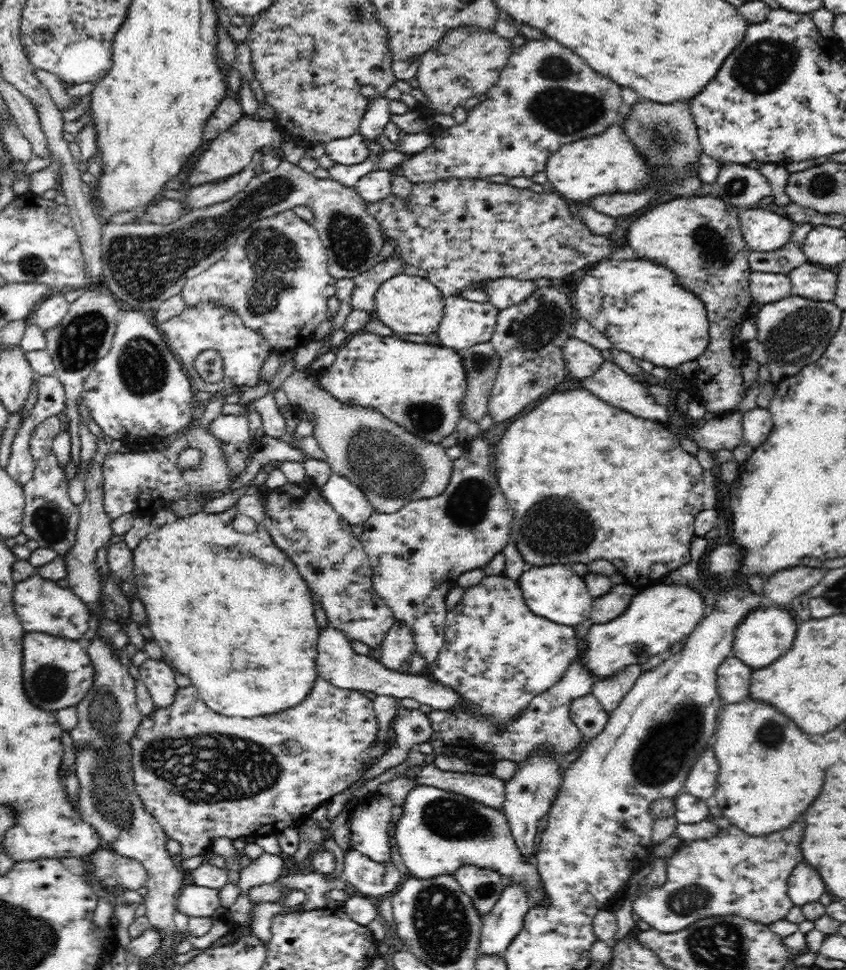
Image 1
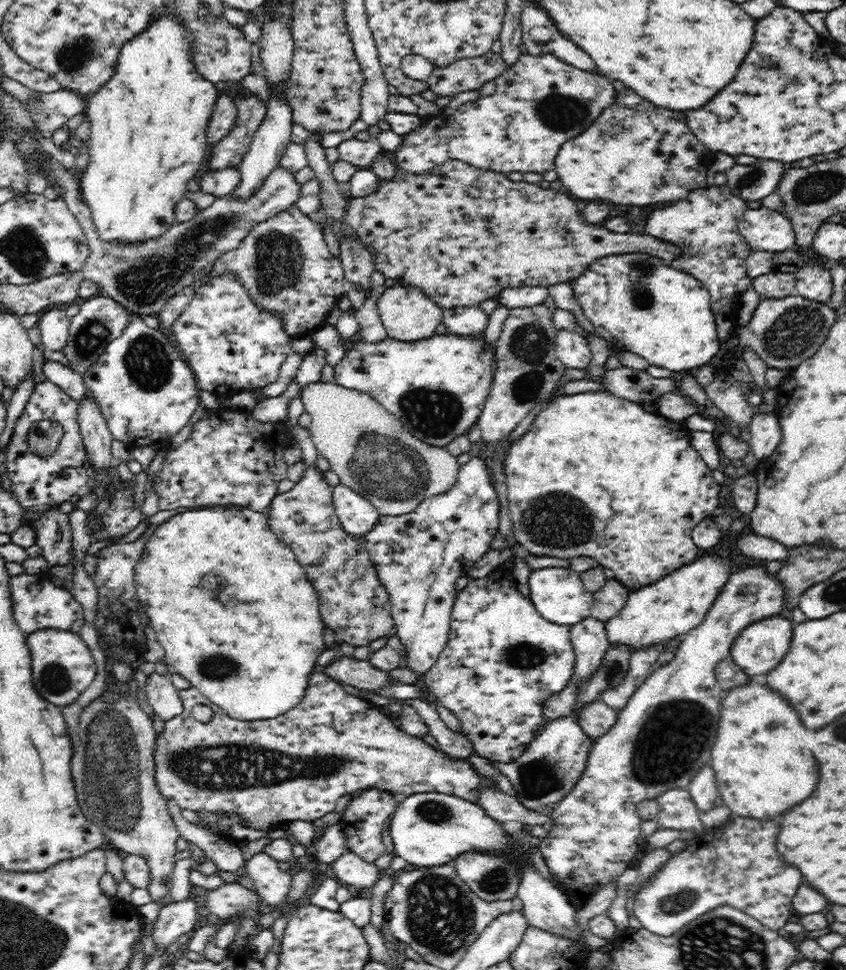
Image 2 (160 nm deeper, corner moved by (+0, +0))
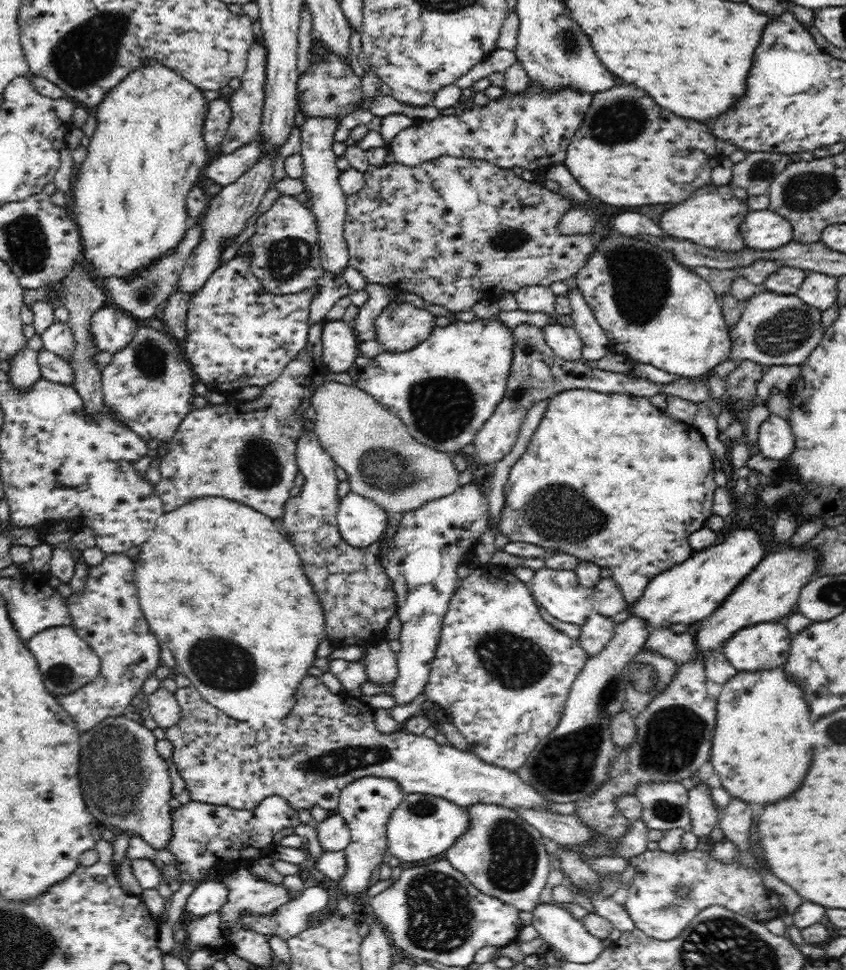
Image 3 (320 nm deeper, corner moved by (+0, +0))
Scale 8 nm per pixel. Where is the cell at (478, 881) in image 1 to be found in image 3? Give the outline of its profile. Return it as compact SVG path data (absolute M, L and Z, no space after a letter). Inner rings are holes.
M476 802L466 807L468 813L468 828L466 832L454 840L454 844L446 850L446 857L452 866L466 875L472 884L491 897L495 896L508 904L516 907L520 912L532 912L540 902L540 892L546 886L551 855L542 842L541 832L526 822L514 809L498 806L497 804L484 804Z

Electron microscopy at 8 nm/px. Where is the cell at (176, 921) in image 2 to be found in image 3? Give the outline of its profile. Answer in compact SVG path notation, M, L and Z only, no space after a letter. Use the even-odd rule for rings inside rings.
M214 878L200 883L187 899L185 909L186 918L202 916L216 912L227 901L229 888L223 878Z

